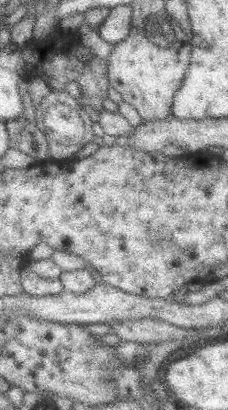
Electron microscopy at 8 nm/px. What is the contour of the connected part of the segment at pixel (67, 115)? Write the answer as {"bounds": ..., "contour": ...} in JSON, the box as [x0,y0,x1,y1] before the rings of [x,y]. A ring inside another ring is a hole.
{"bounds":[34,90,93,160],"contour":[[[50,90],[36,106],[34,118],[37,125],[46,133],[50,143],[53,159],[67,160],[74,157],[74,153],[81,151],[84,145],[93,141],[92,115],[82,107],[77,98],[71,97],[67,92]]]}

